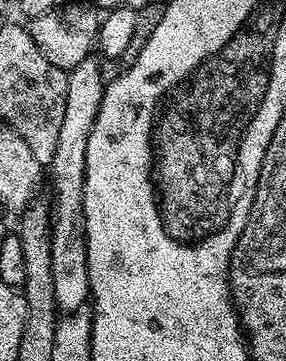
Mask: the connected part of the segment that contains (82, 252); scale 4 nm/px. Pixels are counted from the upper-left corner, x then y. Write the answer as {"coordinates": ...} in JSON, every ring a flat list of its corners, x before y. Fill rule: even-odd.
{"coordinates":[[78,59,68,69,67,111,63,113,63,126,59,129,59,146,55,146,55,158,47,166,48,183,49,180,53,183,49,226,51,250,47,257,47,265,49,264,47,276,55,282,55,302,58,309,65,314,77,312,90,299,83,214,85,155,89,131,99,114,99,106,107,83,106,77,101,77,99,61,80,60]]}

